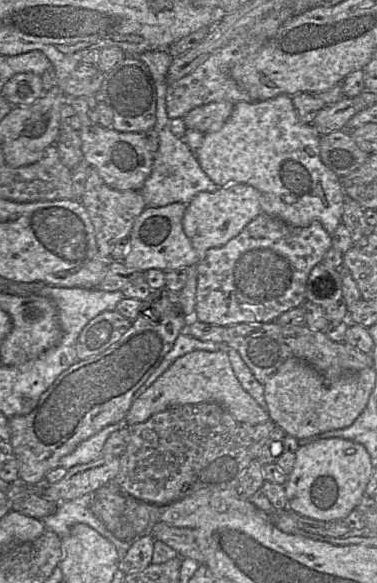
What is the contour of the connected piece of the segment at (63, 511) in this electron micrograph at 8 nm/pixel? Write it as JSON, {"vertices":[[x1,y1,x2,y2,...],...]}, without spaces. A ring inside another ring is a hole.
{"vertices":[[85,495,72,501,58,504,57,510,52,515,41,519,46,530,55,532,61,538,70,533,70,529,75,524,86,524,96,530,103,537,108,539,117,549,120,559,122,559,132,542,127,542,116,538,91,511,90,503,92,495]]}

